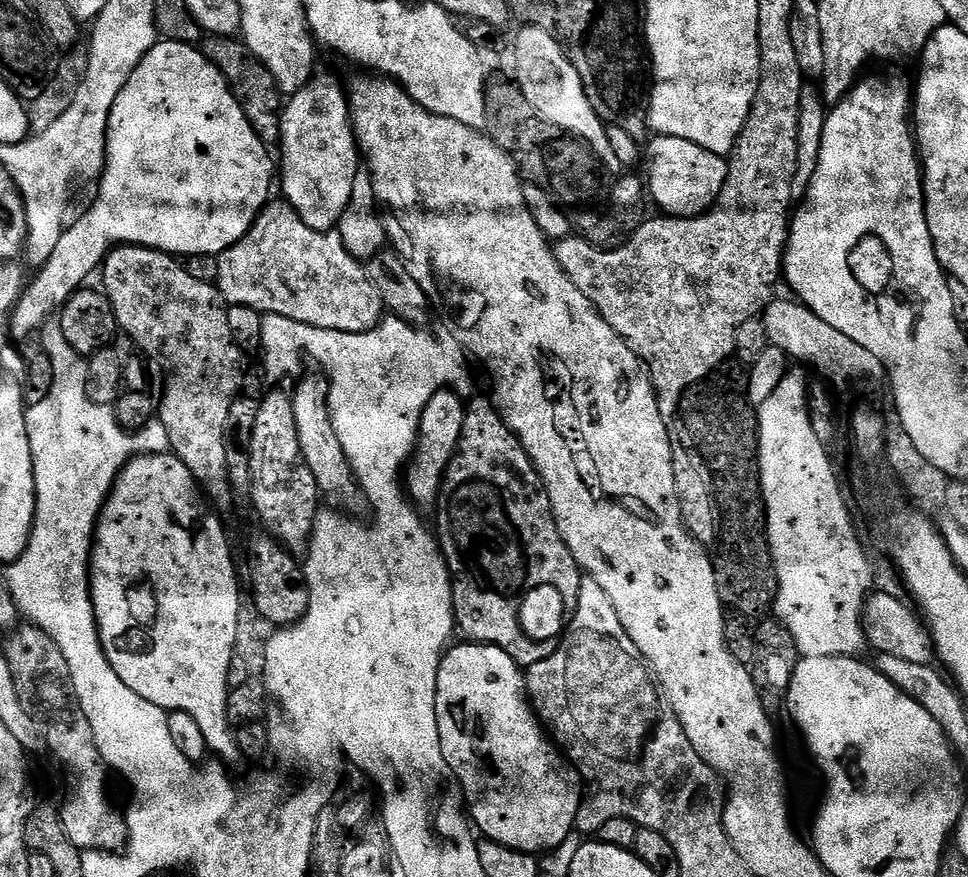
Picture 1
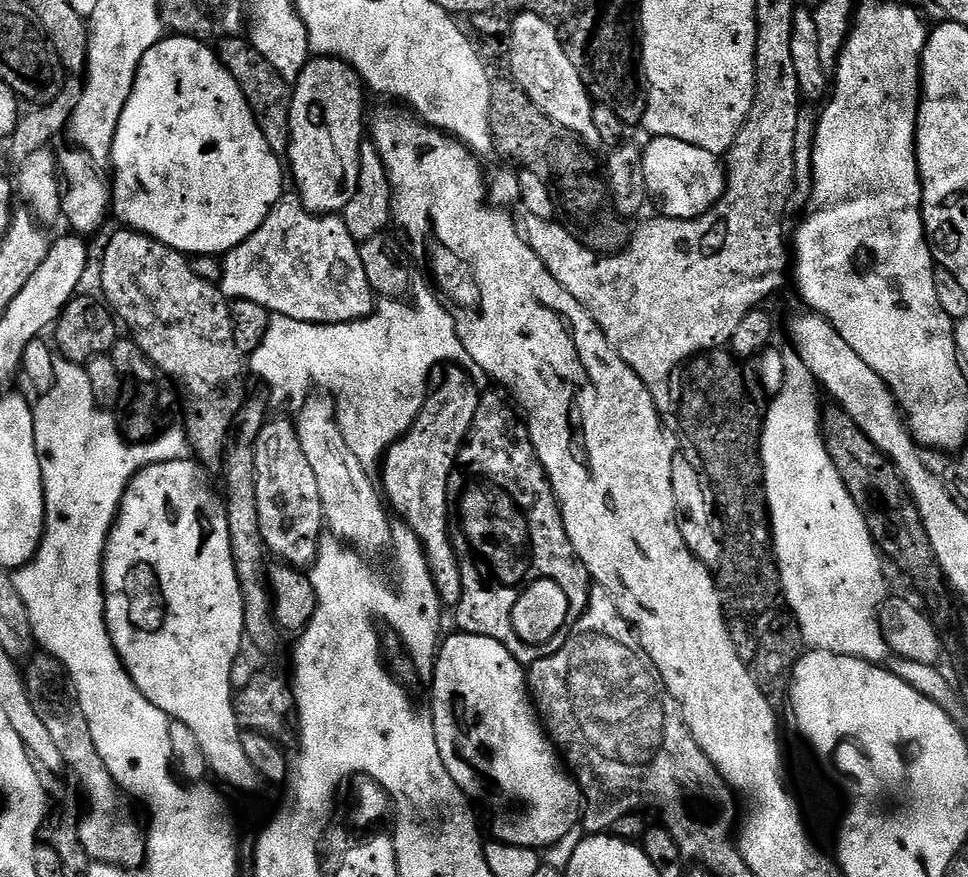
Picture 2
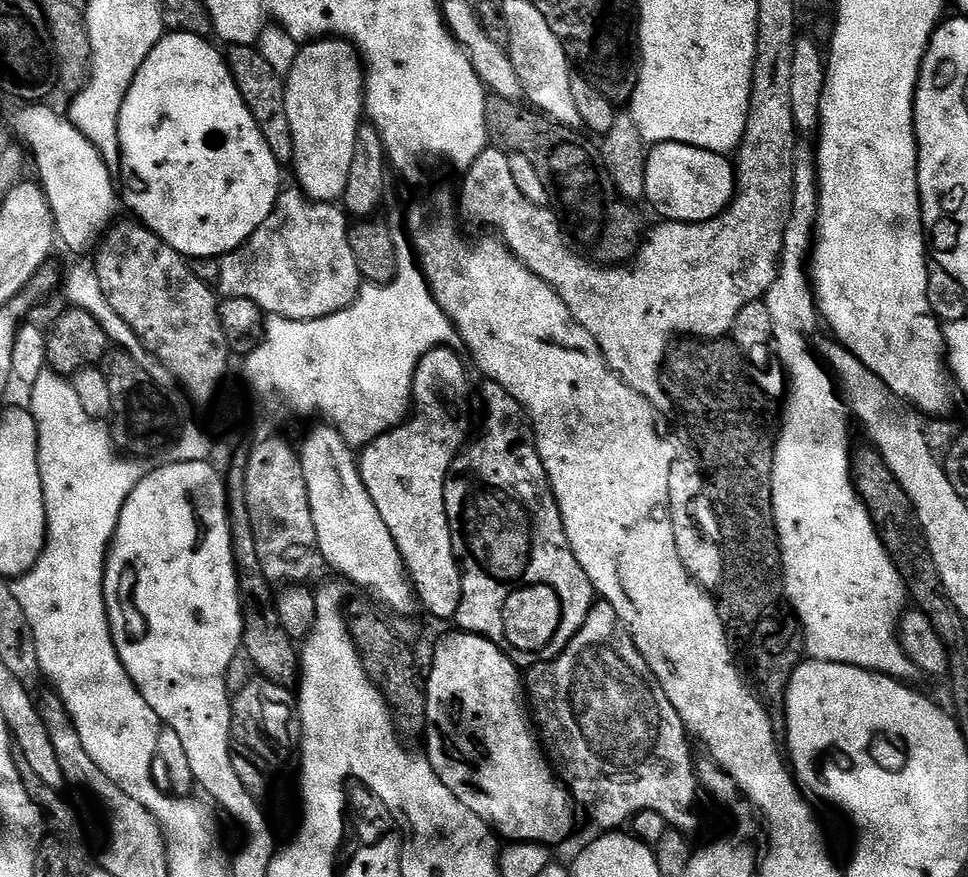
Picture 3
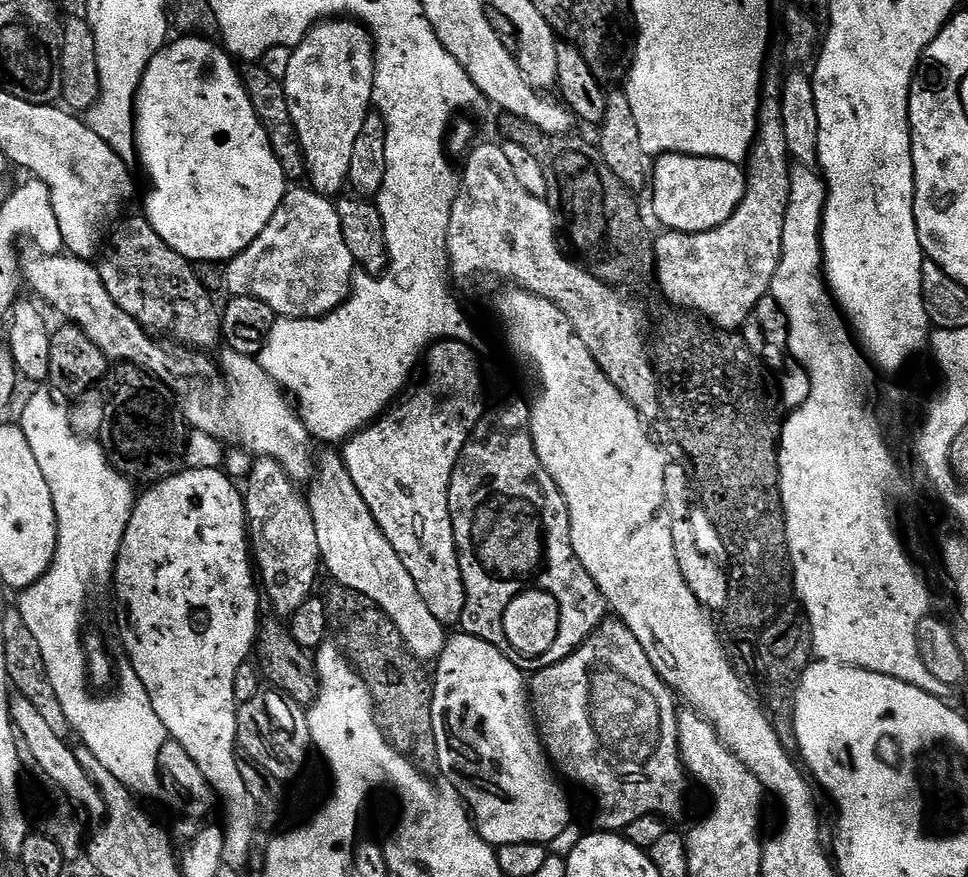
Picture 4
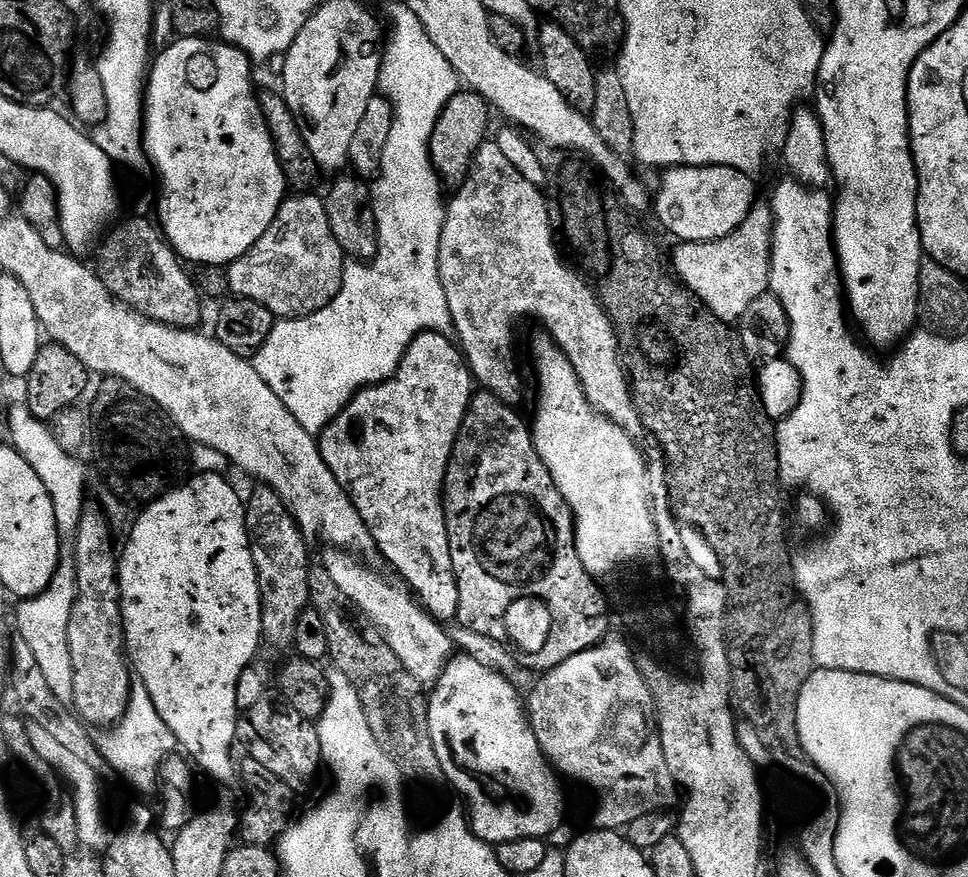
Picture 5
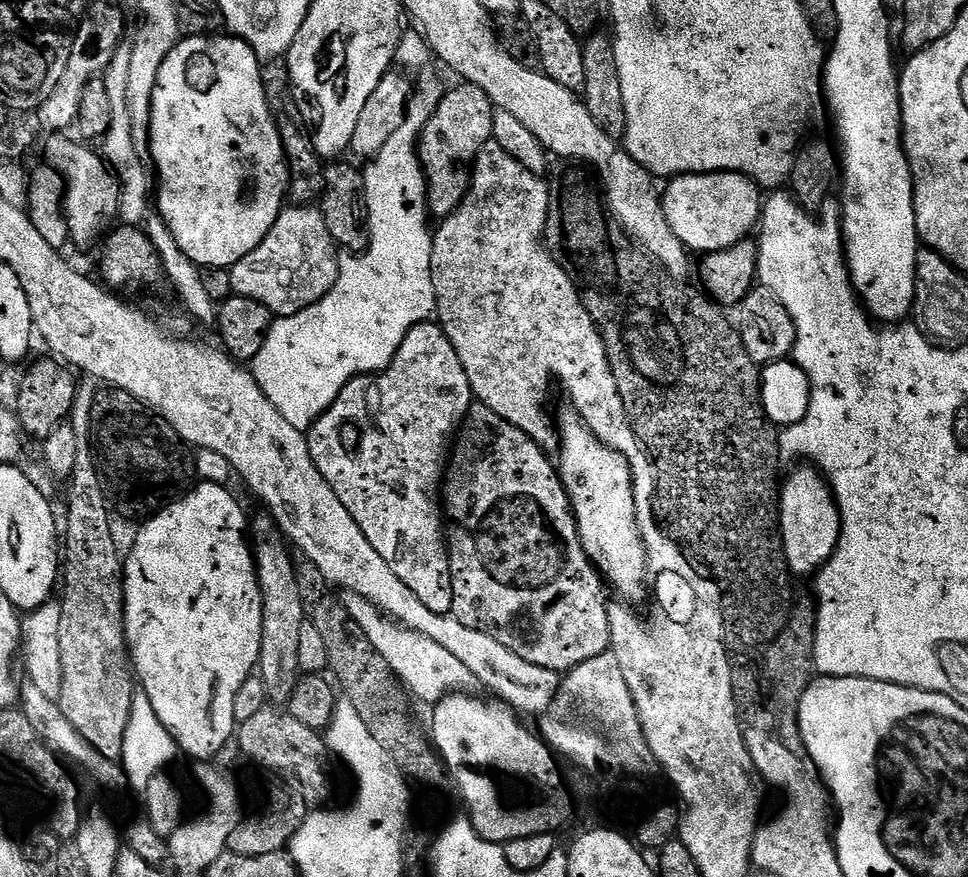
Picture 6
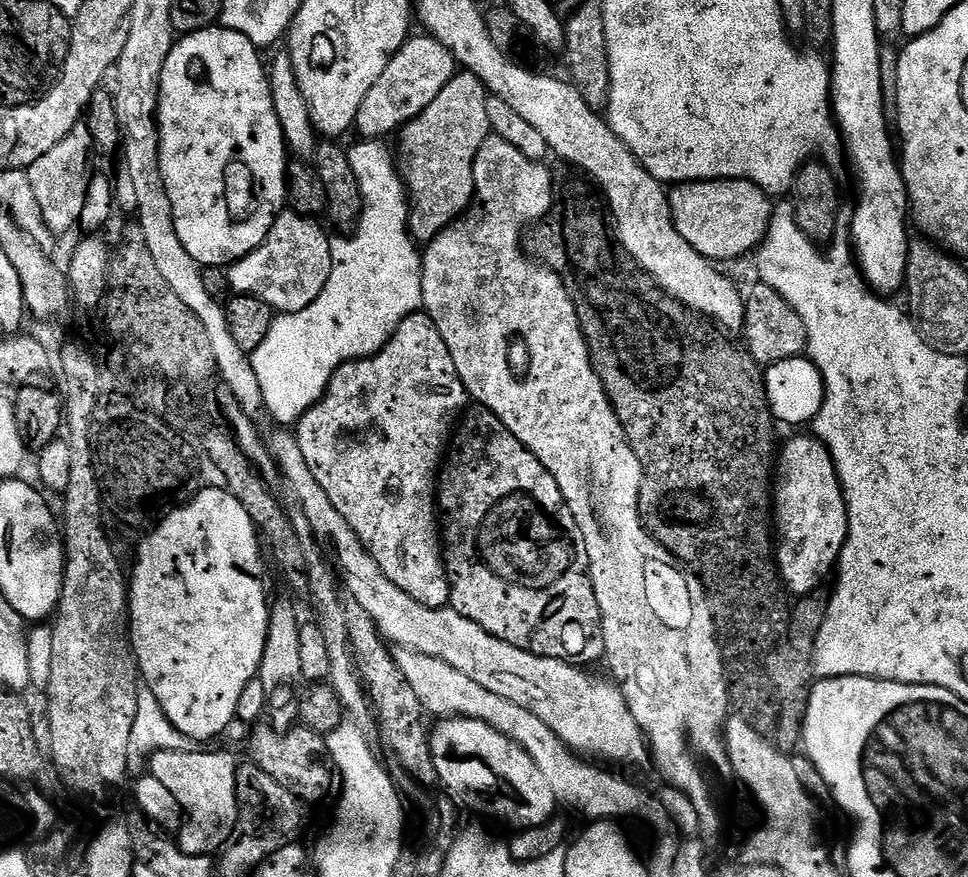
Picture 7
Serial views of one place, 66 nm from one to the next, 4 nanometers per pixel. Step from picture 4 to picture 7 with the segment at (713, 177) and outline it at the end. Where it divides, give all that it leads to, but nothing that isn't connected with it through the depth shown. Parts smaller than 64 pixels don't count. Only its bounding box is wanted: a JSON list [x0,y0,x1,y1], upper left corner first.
[670,180,774,262]

